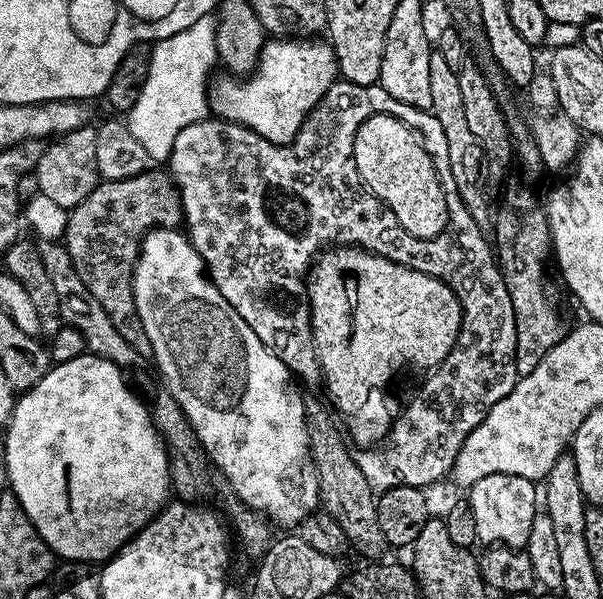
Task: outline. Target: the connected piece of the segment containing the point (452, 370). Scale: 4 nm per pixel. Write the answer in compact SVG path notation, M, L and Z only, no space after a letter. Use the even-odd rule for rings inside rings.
M339 79L332 87L328 87L328 91L322 96L320 103L316 103L316 107L290 144L277 145L256 135L246 126L236 125L232 121L203 119L184 127L176 135L176 143L172 143L170 152L168 172L174 178L178 197L182 200L185 232L189 236L190 244L202 256L202 264L205 265L210 280L214 282L220 295L224 295L224 299L228 299L228 303L236 307L240 319L244 319L244 323L248 323L248 327L252 327L256 335L260 335L260 343L267 345L303 386L317 386L322 380L322 368L314 346L314 333L310 329L310 307L304 300L308 293L304 278L315 260L312 256L312 251L316 251L314 247L320 247L322 250L334 246L366 249L401 265L408 265L416 271L424 271L440 279L452 290L462 308L462 326L458 332L458 342L433 370L434 381L426 380L417 389L403 413L395 416L386 438L387 444L380 448L359 448L353 452L354 462L363 472L368 487L375 495L398 485L424 489L427 488L426 485L436 482L445 474L447 476L453 470L455 457L464 439L483 422L487 411L500 399L504 399L508 391L512 391L519 376L514 358L516 327L512 299L508 299L508 287L498 269L491 242L487 234L486 237L482 234L483 226L476 219L472 219L464 199L460 199L456 179L452 179L448 139L445 138L444 127L439 121L435 121L433 113L396 99L380 83L361 85ZM377 113L395 116L414 131L421 133L447 199L447 225L435 238L413 237L382 201L378 213L388 211L388 219L380 219L376 225L368 227L368 243L358 244L358 225L346 225L342 179L356 179L358 171L356 159L353 158L354 136L360 125ZM417 458L426 460L422 465L417 465Z

